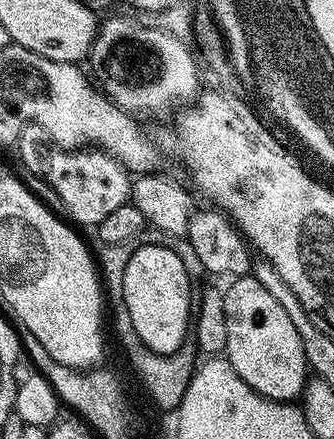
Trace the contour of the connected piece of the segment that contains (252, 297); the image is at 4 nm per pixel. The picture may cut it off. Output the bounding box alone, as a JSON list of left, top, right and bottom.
[224,274,310,403]

